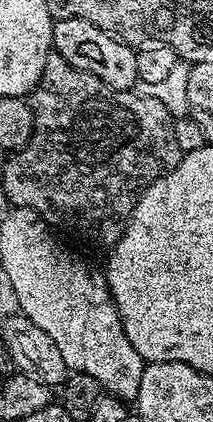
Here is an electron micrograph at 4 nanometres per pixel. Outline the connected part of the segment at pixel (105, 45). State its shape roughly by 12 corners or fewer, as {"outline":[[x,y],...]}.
{"outline":[[81,18],[55,20],[51,47],[119,92],[139,80],[135,48]]}

